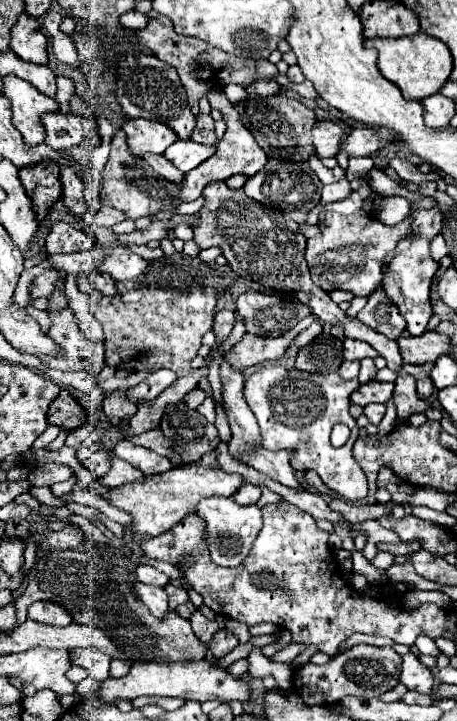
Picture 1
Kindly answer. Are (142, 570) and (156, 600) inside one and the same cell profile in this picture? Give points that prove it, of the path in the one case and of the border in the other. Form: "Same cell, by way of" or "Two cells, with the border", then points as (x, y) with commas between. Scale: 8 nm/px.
Two cells, with the border (134, 579), (142, 581), (143, 583), (149, 585), (156, 585), (165, 588)

